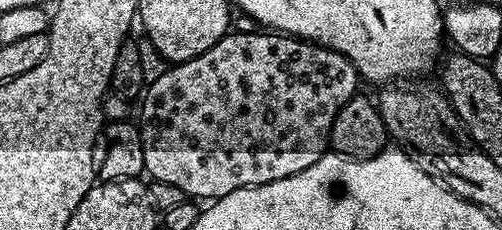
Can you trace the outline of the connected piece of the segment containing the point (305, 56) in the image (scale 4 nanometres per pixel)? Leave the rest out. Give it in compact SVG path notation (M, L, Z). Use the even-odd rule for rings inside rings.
M231 31L204 55L171 64L160 79L145 86L140 101L144 170L155 181L180 187L190 199L217 199L237 189L288 179L328 152L332 123L340 107L359 92L358 85L354 64L322 45L273 31Z

